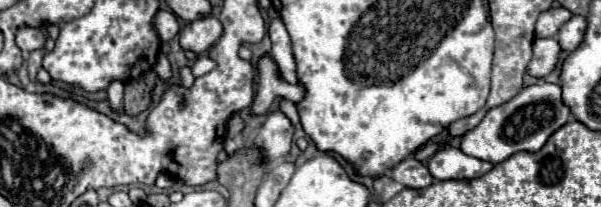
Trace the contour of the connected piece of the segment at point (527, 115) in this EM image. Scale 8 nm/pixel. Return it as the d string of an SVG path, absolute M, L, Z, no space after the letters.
M539 81L537 85L525 87L511 101L495 109L489 109L483 121L475 129L463 135L461 151L471 157L479 157L481 161L501 163L503 159L519 151L539 151L549 139L549 135L555 133L559 127L563 127L569 119L571 113L561 101L561 87Z

